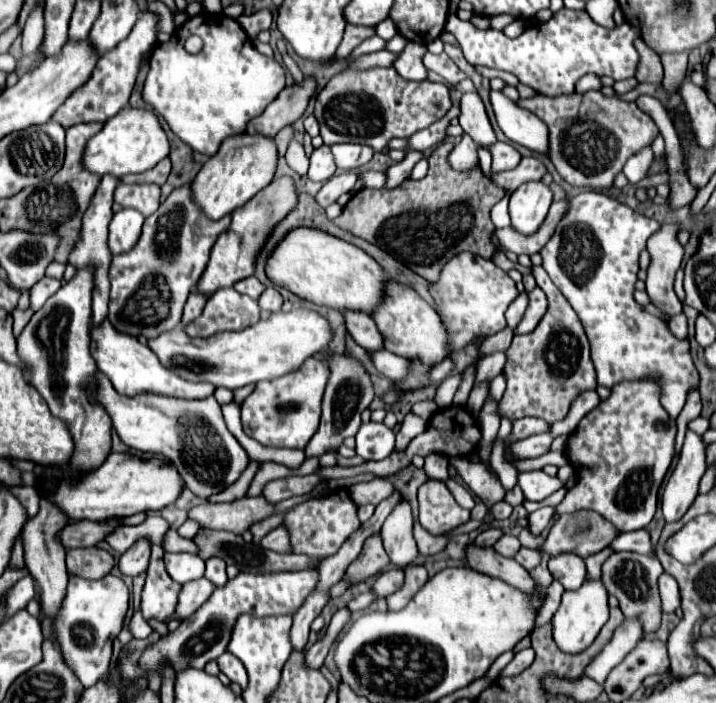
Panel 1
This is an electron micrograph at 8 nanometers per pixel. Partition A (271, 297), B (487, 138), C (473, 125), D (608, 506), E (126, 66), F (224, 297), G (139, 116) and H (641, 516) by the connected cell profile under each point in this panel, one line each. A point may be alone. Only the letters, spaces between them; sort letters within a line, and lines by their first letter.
A
B C
D H
E
F
G

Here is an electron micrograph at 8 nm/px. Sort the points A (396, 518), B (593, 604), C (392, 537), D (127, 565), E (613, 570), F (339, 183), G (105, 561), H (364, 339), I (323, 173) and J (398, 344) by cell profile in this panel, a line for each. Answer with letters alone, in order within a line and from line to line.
A C
B
D
E
F
G
H
I
J

